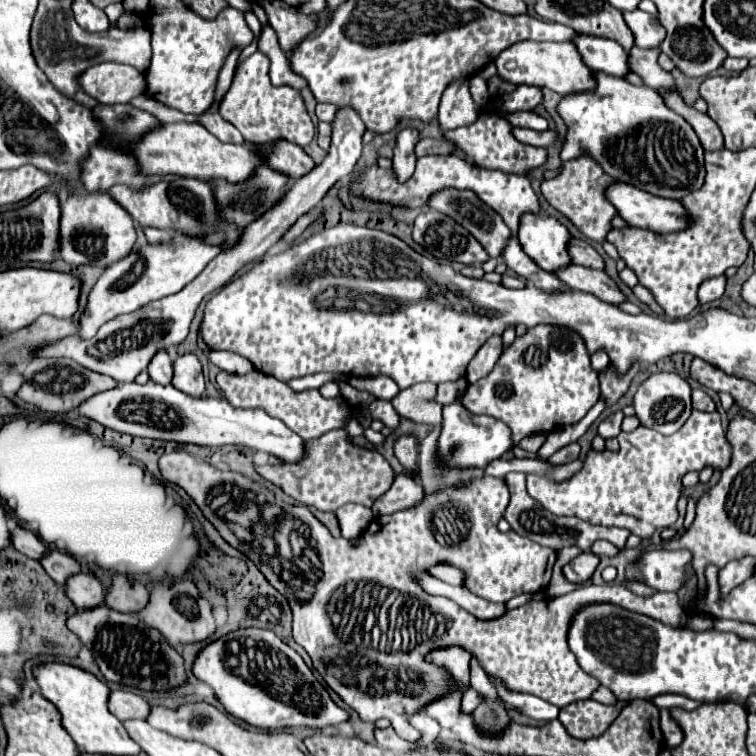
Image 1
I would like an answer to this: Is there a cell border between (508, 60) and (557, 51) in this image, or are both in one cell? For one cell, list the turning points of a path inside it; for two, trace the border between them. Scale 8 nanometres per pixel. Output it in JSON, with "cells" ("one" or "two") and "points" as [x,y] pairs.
{"cells":"one","points":[[530,55]]}

